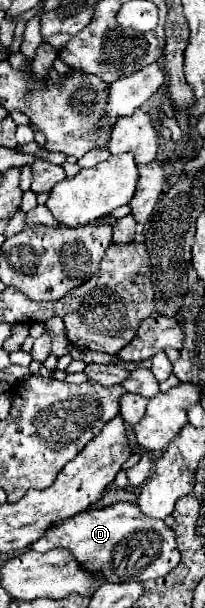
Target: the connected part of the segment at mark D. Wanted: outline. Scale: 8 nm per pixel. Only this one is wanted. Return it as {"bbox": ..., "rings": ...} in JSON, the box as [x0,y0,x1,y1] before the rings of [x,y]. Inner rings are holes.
{"bbox":[34,503,180,583],"rings":[[[116,503],[104,509],[90,509],[54,523],[36,543],[34,551],[50,551],[54,547],[64,547],[74,553],[74,557],[90,571],[100,569],[110,583],[122,581],[148,581],[166,575],[180,561],[180,551],[174,543],[174,531],[160,519],[146,517],[134,503]]]}

